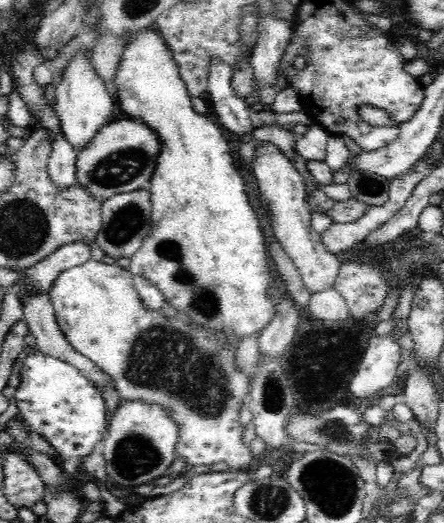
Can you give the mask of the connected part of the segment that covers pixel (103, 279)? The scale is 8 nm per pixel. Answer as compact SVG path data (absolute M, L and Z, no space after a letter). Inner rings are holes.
M94 259L59 273L48 294L55 309L56 321L70 341L70 347L88 357L111 377L121 401L140 400L170 408L170 414L180 428L176 443L177 457L186 459L187 469L225 463L230 470L246 471L254 456L242 441L245 427L240 424L238 416L249 393L249 376L248 370L236 368L236 348L214 331L201 327L196 330L198 326L176 316L167 318L162 311L144 309L133 281L132 273L120 266L119 262L108 265Z

